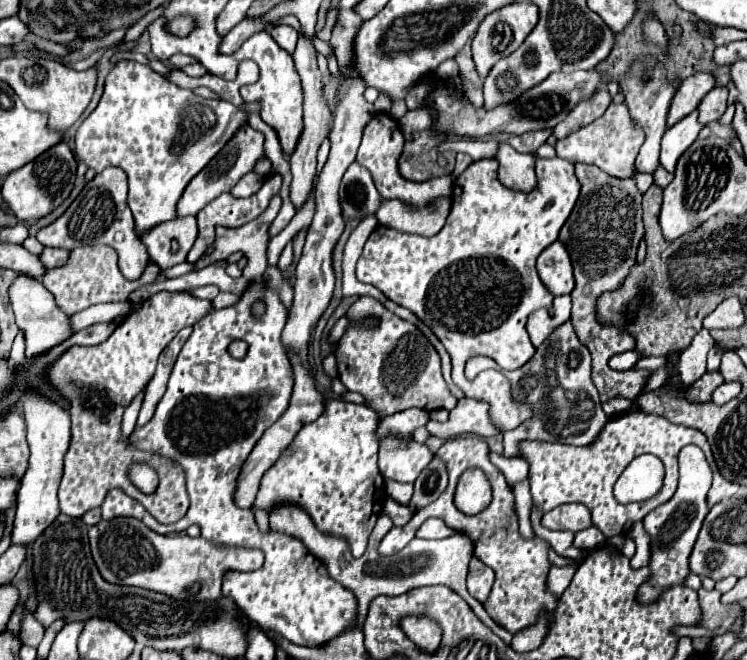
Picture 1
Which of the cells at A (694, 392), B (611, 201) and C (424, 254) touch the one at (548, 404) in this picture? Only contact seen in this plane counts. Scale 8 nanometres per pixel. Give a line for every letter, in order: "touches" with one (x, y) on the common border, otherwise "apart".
A: apart
B: touches (590, 357)
C: touches (512, 396)

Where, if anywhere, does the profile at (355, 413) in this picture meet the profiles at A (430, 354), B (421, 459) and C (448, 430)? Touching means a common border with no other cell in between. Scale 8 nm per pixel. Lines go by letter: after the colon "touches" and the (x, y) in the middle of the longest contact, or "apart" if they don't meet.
A: touches (373, 410)
B: touches (377, 461)
C: apart

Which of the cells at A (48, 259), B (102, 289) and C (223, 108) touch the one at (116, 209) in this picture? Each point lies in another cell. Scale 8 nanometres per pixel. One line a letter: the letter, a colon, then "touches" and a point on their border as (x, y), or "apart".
A: touches (57, 247)
B: touches (118, 259)
C: touches (127, 193)

